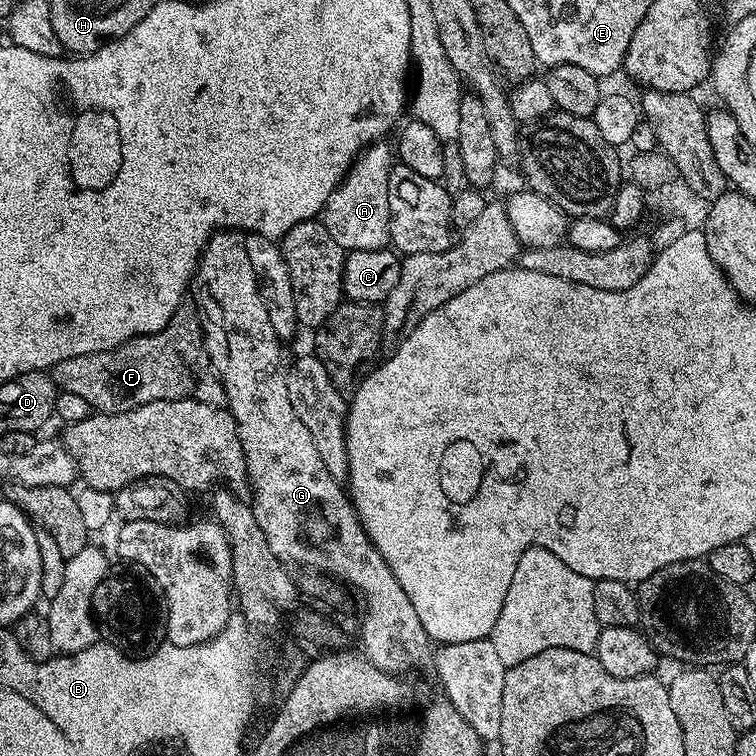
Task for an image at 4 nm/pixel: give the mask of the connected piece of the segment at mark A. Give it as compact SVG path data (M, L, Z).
M387 143L369 144L348 169L347 176L324 204L322 222L330 230L330 238L346 250L374 250L389 243L390 194L388 179L392 173L394 152Z

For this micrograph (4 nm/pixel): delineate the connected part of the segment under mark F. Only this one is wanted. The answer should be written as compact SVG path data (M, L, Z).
M181 306L162 330L134 336L117 348L66 358L50 370L61 392L86 398L97 412L125 412L159 400L197 400L223 408L228 399L204 348L204 327L195 307Z

